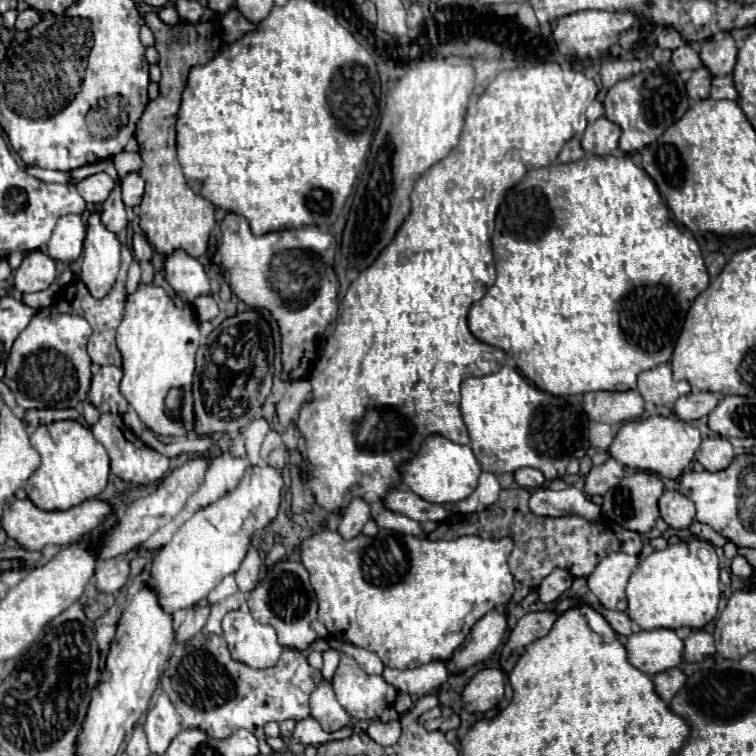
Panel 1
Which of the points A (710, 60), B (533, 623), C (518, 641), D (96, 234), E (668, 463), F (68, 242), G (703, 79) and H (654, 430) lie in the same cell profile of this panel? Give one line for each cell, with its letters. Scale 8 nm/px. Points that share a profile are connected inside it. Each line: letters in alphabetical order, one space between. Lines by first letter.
A
B C
D
E H
F
G

